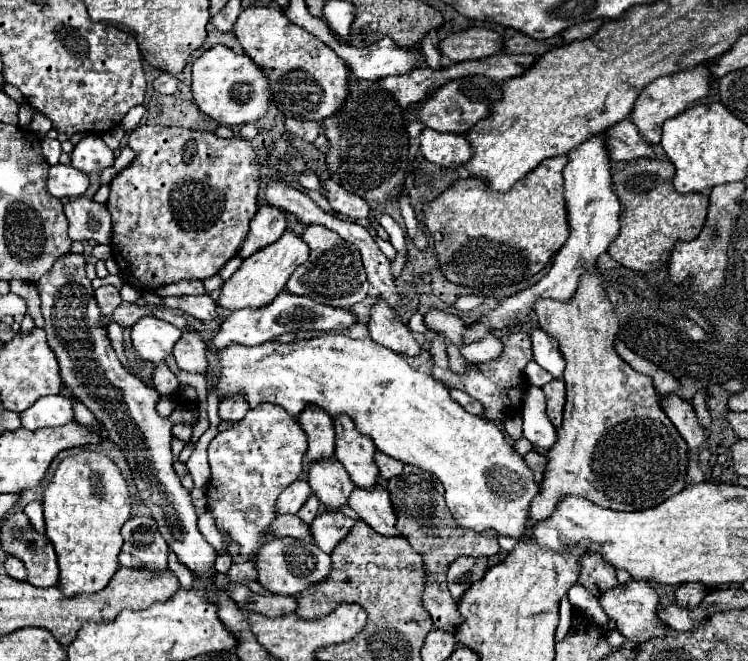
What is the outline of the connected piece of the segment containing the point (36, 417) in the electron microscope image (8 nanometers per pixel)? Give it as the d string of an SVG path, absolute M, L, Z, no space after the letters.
M50 395L38 399L30 409L20 413L22 427L40 429L40 427L60 427L74 419L72 399L64 395Z

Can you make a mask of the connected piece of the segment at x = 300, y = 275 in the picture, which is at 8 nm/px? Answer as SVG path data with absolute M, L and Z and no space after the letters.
M308 225L306 231L300 235L302 241L310 247L310 257L304 265L300 265L288 279L286 291L300 297L310 297L314 303L330 305L330 307L350 307L360 303L368 297L370 285L366 281L362 257L354 245L342 241L338 233L322 227L322 225Z

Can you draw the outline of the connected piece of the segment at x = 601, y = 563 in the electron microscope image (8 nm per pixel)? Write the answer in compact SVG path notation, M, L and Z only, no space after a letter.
M590 553L588 557L582 559L578 583L584 585L596 597L600 597L604 591L614 589L614 585L618 585L616 569L608 561L604 561L598 553Z

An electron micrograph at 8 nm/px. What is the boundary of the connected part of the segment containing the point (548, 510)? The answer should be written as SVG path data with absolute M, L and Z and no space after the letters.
M592 269L586 273L586 277L582 277L582 285L578 287L574 301L560 303L538 299L536 315L540 327L552 335L566 361L566 407L562 427L558 429L558 441L552 445L552 449L548 449L546 455L548 465L540 483L540 493L530 503L526 531L532 529L538 521L546 521L554 513L554 507L568 495L584 497L594 505L612 511L644 511L680 493L686 487L688 447L674 423L662 411L652 379L634 371L614 351L618 321L614 321L614 307L610 307L606 293L602 293L600 271Z

